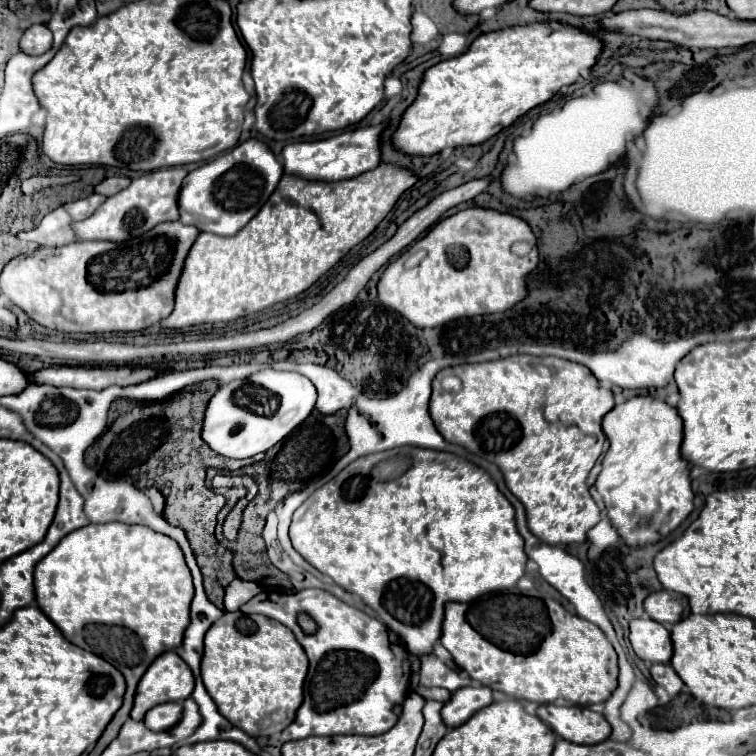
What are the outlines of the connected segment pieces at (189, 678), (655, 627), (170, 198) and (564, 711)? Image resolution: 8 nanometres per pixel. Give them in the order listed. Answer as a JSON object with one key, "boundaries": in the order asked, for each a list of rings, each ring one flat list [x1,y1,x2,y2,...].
{"boundaries":[[[175,652,161,654,137,684,131,718,143,720,147,710,163,702,183,702,191,696,193,686,195,678,189,666]],[[651,618,631,620,629,642,635,654,645,662,667,664,671,660,673,646,671,646,669,630]],[[177,166,177,168,161,168,155,172,147,172,139,178,133,178,129,188,107,198,89,220,73,224,73,228,77,230,77,240,125,242,125,240,131,240,133,236,141,236,143,232,151,230,153,226,157,226,157,222,179,220,177,198,179,198,181,182,185,176,187,176,187,170]],[[541,704,537,716,559,736,575,744,597,744,607,740,611,734,611,726,601,714,581,706]]]}

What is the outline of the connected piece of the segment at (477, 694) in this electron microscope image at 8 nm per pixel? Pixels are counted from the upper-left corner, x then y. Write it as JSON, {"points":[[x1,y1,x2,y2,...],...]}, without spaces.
{"points":[[467,686,461,688,457,692,453,692,451,700,445,702,441,716,443,722,449,728,461,726,463,722,467,722,475,712,479,712,481,708,489,706,493,702,493,690,485,688,485,686]]}

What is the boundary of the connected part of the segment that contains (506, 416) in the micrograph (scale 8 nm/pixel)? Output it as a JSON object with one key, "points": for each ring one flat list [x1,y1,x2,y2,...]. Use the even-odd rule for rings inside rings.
{"points":[[509,356,495,362,463,364,441,370,433,380,429,414,445,440,495,462,503,472,507,488,523,502,527,526,533,536,547,544,585,542,587,532,599,522,599,508,585,484,605,442,601,430,603,416,615,406,613,394,601,388,591,370,561,358],[443,376,457,376,461,382,441,382]]}

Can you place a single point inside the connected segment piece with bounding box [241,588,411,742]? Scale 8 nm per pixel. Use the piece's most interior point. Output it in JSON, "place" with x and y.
{"place":[359,671]}

